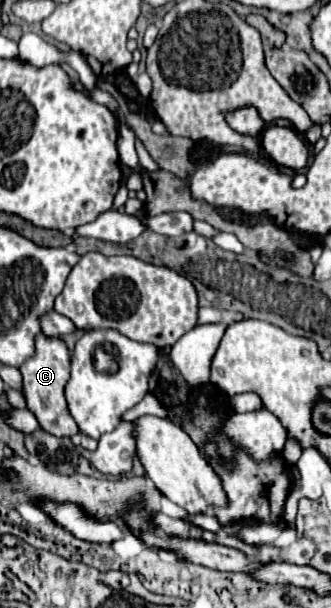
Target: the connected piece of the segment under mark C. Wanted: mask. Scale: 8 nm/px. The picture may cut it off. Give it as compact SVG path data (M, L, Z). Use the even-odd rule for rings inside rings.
M40 333L36 337L36 353L22 365L22 379L26 409L34 413L40 427L56 437L74 437L78 433L78 425L72 419L64 397L64 389L70 379L70 355L66 343L62 339L50 339Z

